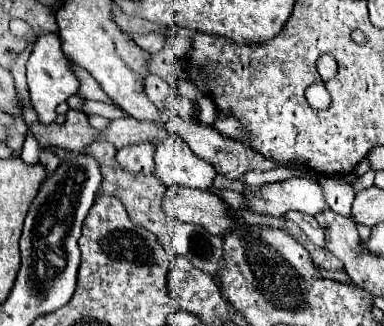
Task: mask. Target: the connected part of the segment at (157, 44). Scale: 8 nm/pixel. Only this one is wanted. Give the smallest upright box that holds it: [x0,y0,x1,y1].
[135,34,165,54]

